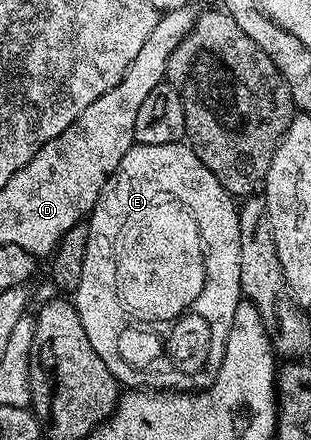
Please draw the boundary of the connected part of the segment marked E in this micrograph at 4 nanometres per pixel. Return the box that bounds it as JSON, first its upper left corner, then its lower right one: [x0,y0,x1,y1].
[74,143,242,391]

